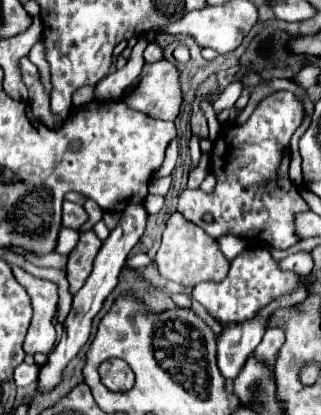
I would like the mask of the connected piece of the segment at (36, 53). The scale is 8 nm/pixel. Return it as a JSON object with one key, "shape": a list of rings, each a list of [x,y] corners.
{"shape":[[[41,37],[38,42],[33,46],[28,54],[30,61],[35,64],[40,71],[42,82],[48,94],[51,93],[52,85],[50,82],[49,64],[45,59],[44,41]]]}

